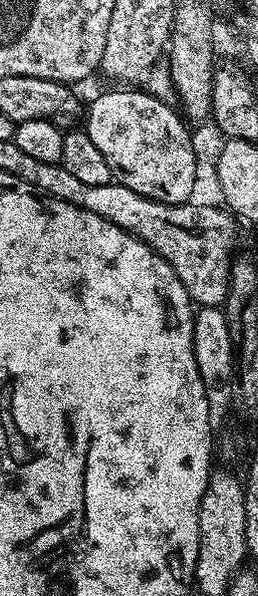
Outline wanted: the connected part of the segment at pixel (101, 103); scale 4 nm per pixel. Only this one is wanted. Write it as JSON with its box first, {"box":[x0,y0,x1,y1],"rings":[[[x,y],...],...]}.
{"box":[86,87,196,205],"rings":[[[112,87],[109,93],[100,93],[92,101],[92,106],[87,106],[86,121],[88,117],[88,125],[86,124],[86,132],[90,135],[91,141],[94,142],[94,147],[98,147],[98,151],[102,151],[102,155],[106,158],[106,163],[110,163],[110,171],[113,178],[119,184],[130,187],[130,191],[138,191],[138,195],[154,199],[158,203],[166,203],[167,205],[183,205],[193,200],[192,192],[196,189],[196,149],[192,146],[192,137],[188,134],[189,126],[186,124],[185,118],[179,112],[176,113],[171,108],[173,107],[167,101],[161,101],[150,91],[145,91],[140,87]]]}

